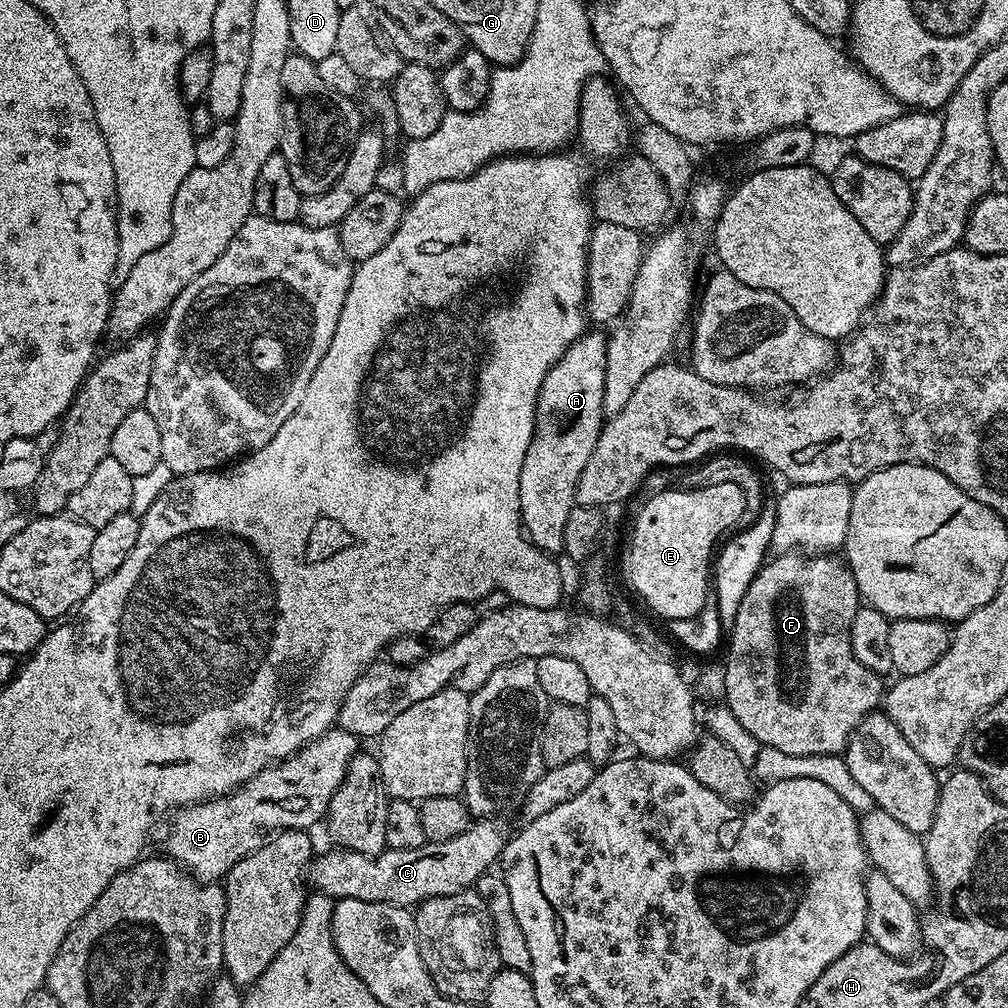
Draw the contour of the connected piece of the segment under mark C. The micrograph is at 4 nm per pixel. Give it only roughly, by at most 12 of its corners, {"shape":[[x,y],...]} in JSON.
{"shape":[[480,818],[449,840],[377,856],[331,850],[317,893],[418,906],[469,891],[510,832]]}

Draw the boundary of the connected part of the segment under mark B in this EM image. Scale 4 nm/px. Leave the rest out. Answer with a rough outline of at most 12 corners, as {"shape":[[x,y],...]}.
{"shape":[[327,728],[179,809],[167,855],[220,882],[277,830],[328,815],[358,737]]}

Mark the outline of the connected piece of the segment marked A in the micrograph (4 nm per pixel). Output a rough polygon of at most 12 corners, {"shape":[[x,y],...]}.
{"shape":[[585,331],[538,390],[522,458],[525,537],[563,553],[605,419],[605,333]]}

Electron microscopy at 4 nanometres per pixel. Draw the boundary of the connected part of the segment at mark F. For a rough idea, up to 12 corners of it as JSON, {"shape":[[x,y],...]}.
{"shape":[[776,554],[722,696],[761,746],[835,756],[881,707],[836,554]]}

